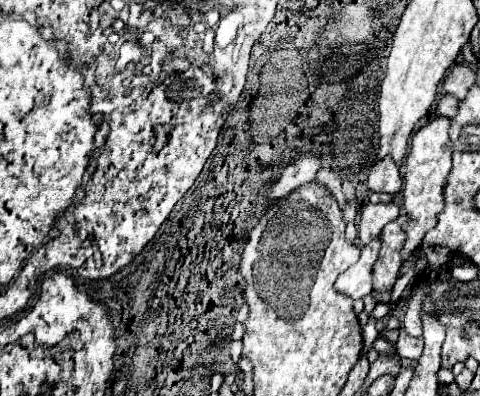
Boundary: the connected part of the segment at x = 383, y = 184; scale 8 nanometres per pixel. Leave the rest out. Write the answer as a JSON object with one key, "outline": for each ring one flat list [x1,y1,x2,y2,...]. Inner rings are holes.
{"outline":[[391,156,375,162,375,166,369,172,367,186,373,192,387,192,387,194,395,194,401,190,401,186,403,186,401,172]]}

